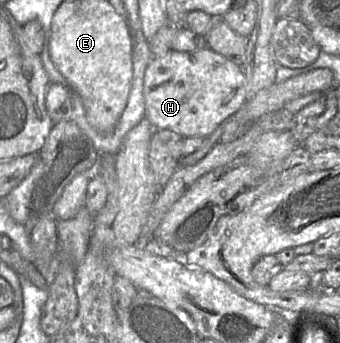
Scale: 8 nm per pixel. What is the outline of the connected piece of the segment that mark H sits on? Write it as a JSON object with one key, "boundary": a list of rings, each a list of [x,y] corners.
{"boundary":[[[209,47],[195,52],[180,52],[170,50],[162,56],[154,56],[148,64],[143,84],[143,94],[145,99],[145,117],[149,120],[155,130],[169,129],[182,135],[183,137],[208,137],[225,120],[234,115],[246,102],[246,78],[242,68],[223,55],[215,52]]]}

